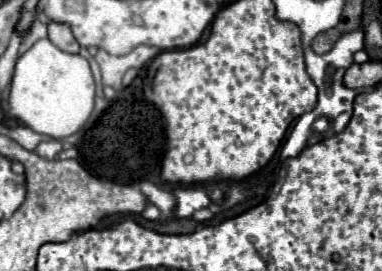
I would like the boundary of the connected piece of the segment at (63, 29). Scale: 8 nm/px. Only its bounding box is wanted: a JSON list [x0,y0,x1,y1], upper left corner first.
[47,22,79,52]

